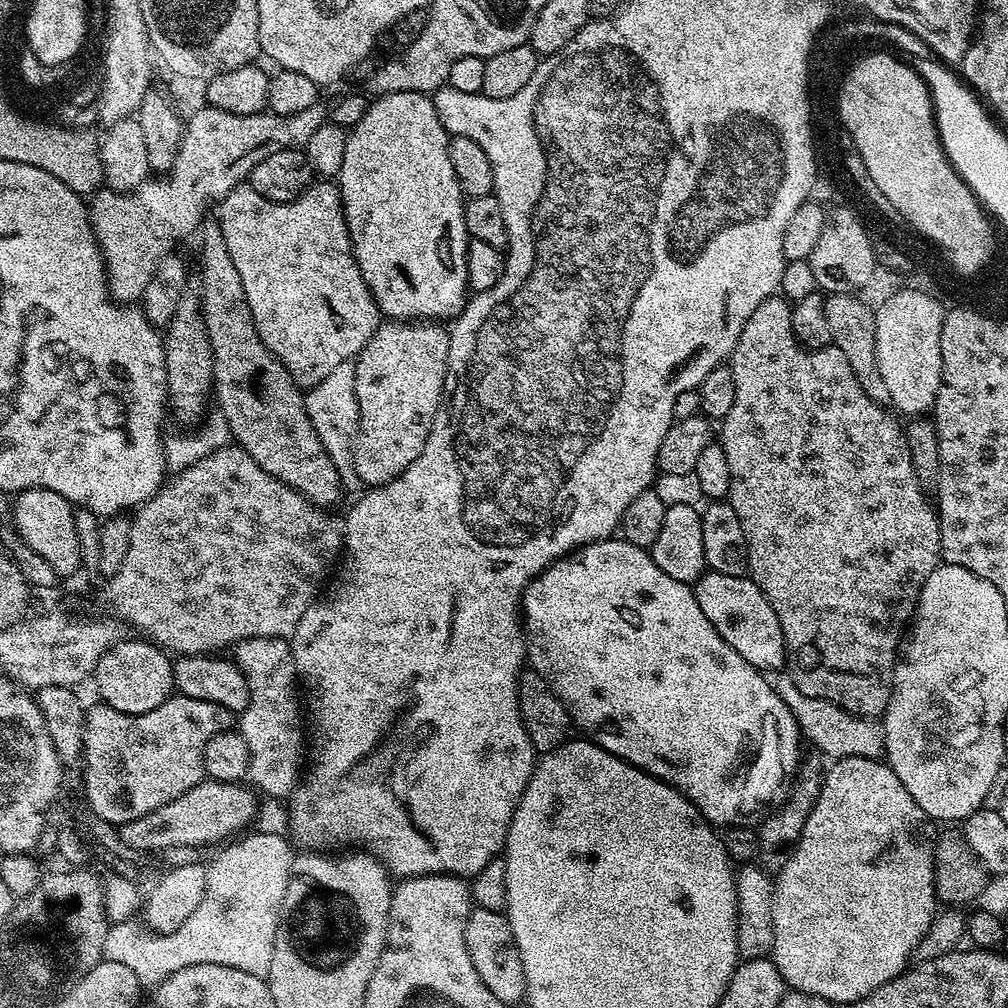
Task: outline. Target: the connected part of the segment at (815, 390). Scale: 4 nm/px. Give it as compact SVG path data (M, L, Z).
M783 295L766 296L746 318L742 334L730 357L734 374L734 406L718 428L718 443L726 450L726 463L730 466L730 490L726 500L732 505L742 524L748 547L747 575L766 594L774 605L774 614L782 626L786 671L796 688L810 698L822 698L834 702L851 716L883 717L892 693L892 671L896 669L898 653L902 647L902 629L911 621L916 600L920 597L926 578L942 562L940 554L940 518L937 509L927 500L920 479L914 474L914 462L910 462L910 446L906 446L904 428L888 413L883 404L874 402L862 394L846 354L834 346L806 348L792 332L792 304Z

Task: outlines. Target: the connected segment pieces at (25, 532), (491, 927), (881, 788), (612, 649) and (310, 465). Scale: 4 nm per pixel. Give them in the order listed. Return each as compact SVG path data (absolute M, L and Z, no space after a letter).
M22 488L15 493L12 504L12 524L16 527L15 535L23 544L30 546L38 558L43 558L45 562L56 571L57 577L72 578L80 568L79 548L77 531L74 528L75 511L74 506L62 494L54 494L54 490L45 488Z
M473 907L468 915L464 933L470 962L474 962L474 970L478 970L478 978L482 978L486 990L490 990L490 994L494 994L494 998L498 998L498 1002L506 1006L512 1006L519 1000L521 1003L528 995L526 974L507 915L504 912Z
M842 758L835 761L825 771L824 785L818 794L818 802L810 810L810 818L806 818L806 826L802 826L802 838L796 843L796 849L790 854L786 866L779 872L774 880L772 894L772 909L774 910L774 946L772 947L772 959L782 974L785 985L791 991L814 994L818 998L826 998L833 1006L851 1006L866 994L878 990L886 982L890 982L901 972L909 967L910 957L914 946L922 942L926 930L932 924L932 917L938 911L936 887L934 886L934 847L933 837L928 837L930 821L924 815L922 806L910 798L906 786L890 770L890 766L883 760L871 760L870 758Z
M609 538L585 544L584 547L554 561L524 589L522 627L526 660L531 671L546 678L550 690L554 690L554 694L568 708L571 723L575 727L577 724L584 731L581 733L592 743L602 746L626 763L633 764L635 768L665 780L672 788L677 788L709 824L744 826L752 822L756 815L759 817L765 810L783 804L802 759L802 735L794 714L772 689L769 677L750 666L750 662L746 662L746 658L742 658L742 654L738 654L738 650L730 647L718 634L718 630L714 630L710 618L706 618L706 614L702 614L702 606L698 606L695 591L689 585L670 578L670 574L664 573L663 570L658 570L649 549L634 546L623 538Z
M205 218L201 221L198 229L198 237L200 236L200 263L198 269L202 274L203 293L202 293L202 314L205 316L206 329L210 338L210 350L212 351L213 360L213 381L214 381L214 400L220 403L218 408L219 415L223 416L228 424L231 432L231 439L235 441L239 447L246 450L246 454L250 454L250 458L254 458L254 462L258 462L258 466L262 470L266 470L266 474L270 474L274 478L278 478L282 482L286 482L286 486L290 486L294 490L298 490L304 495L311 504L316 504L319 508L325 510L335 509L335 504L339 502L340 495L346 492L343 484L340 483L340 475L334 466L334 462L330 458L330 454L326 454L326 446L322 446L322 442L318 438L318 434L314 430L314 426L308 417L308 405L306 403L305 393L294 382L294 378L289 374L286 365L281 362L277 356L270 350L266 350L266 346L262 342L262 338L258 338L258 330L254 326L254 318L250 314L250 302L246 302L246 290L242 290L242 278L238 274L238 269L234 266L234 262L230 258L230 250L226 250L226 238L222 238L222 226L219 219Z

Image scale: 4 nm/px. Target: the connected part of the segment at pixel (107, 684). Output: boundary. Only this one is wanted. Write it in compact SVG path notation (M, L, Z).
M125 638L115 644L98 662L94 673L99 699L126 714L146 714L173 695L172 660L165 649L144 638Z

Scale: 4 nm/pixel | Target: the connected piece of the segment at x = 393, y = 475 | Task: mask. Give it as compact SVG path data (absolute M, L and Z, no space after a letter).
M381 322L378 330L362 346L354 361L354 390L360 407L356 439L352 442L352 461L361 485L379 486L397 480L418 454L424 452L426 438L444 399L444 379L448 373L450 354L449 329L440 322Z

